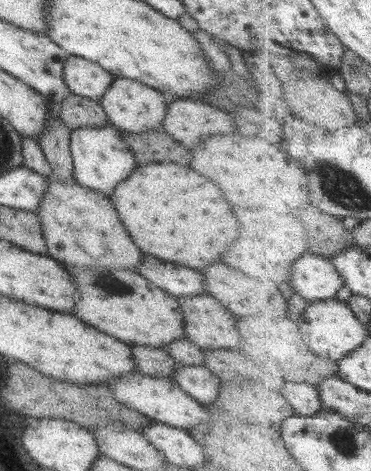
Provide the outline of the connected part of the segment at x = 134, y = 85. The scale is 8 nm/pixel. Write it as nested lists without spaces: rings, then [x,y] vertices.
[[[121,77],[115,78],[98,100],[108,123],[119,131],[125,130],[131,133],[160,128],[161,121],[165,117],[167,101],[168,98],[159,90]]]

